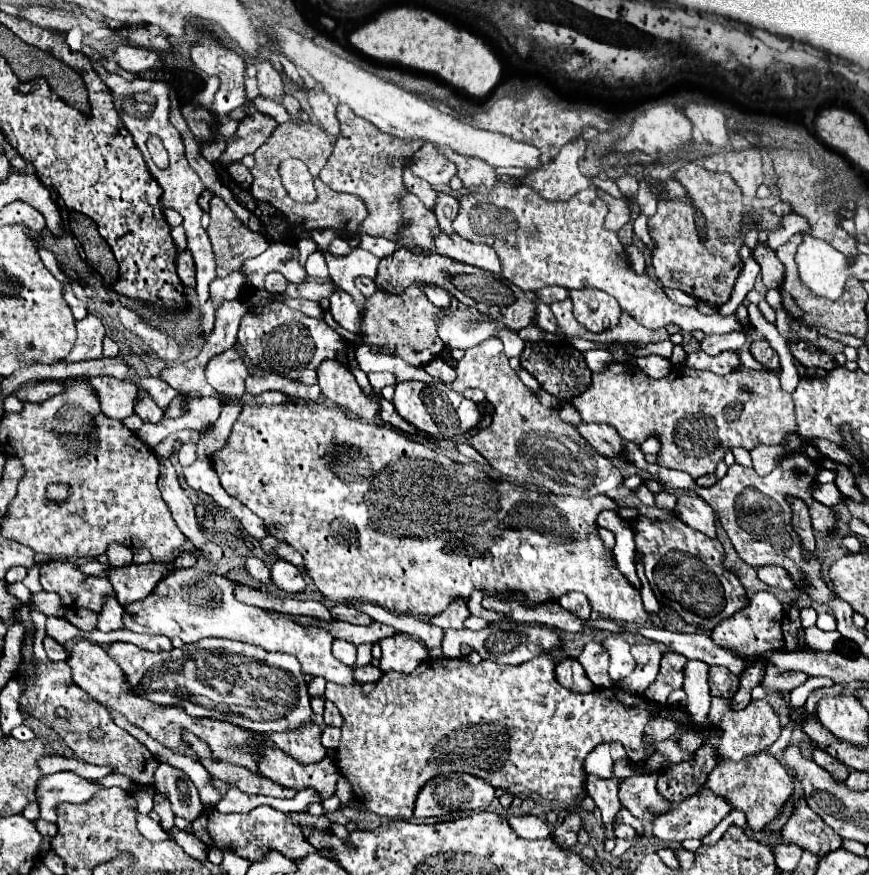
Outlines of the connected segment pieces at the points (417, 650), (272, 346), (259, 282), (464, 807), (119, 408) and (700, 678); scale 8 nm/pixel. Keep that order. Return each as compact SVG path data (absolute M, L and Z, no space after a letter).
M396 633L394 637L380 641L378 645L382 647L382 659L380 659L382 671L394 669L400 673L410 673L428 657L426 645L404 633Z
M270 303L268 307L248 311L240 321L238 345L262 371L278 373L306 385L316 383L316 369L324 359L334 359L336 351L346 351L346 341L330 325L282 303Z
M270 243L262 255L248 259L242 267L248 275L248 285L256 291L264 291L264 277L272 271L280 271L290 283L302 283L306 275L304 267L300 265L298 247L284 243Z
M468 773L436 775L432 783L426 783L420 789L420 795L416 797L416 805L414 805L414 815L418 819L428 819L428 817L442 817L442 815L460 813L460 811L480 811L488 807L494 797L496 797L494 787L484 779L476 779L474 775L468 775Z
M100 375L100 377L88 377L86 383L100 399L100 407L104 415L112 419L124 419L134 413L136 405L136 387L128 381L120 381L116 377Z
M688 661L684 669L684 691L688 695L688 713L694 723L704 723L710 711L710 685L708 685L708 665L702 661Z

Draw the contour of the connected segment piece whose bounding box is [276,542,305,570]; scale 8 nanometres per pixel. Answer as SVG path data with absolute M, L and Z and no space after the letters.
M281 542L276 551L278 557L284 558L284 560L288 562L292 562L292 564L294 564L300 570L305 570L302 556L292 546Z

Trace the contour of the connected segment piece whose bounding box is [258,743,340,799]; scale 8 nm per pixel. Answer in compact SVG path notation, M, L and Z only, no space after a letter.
M264 743L264 747L260 747L258 771L260 775L296 791L312 787L320 793L322 799L334 795L334 779L340 777L334 759L328 755L320 763L304 765L296 763L296 759L284 755L284 751L270 743Z

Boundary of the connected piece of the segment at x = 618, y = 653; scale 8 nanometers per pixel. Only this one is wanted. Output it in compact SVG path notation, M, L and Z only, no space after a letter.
M610 635L602 641L602 647L610 655L610 677L614 681L620 681L622 677L626 677L628 673L634 671L636 663L632 659L630 645L622 637Z

